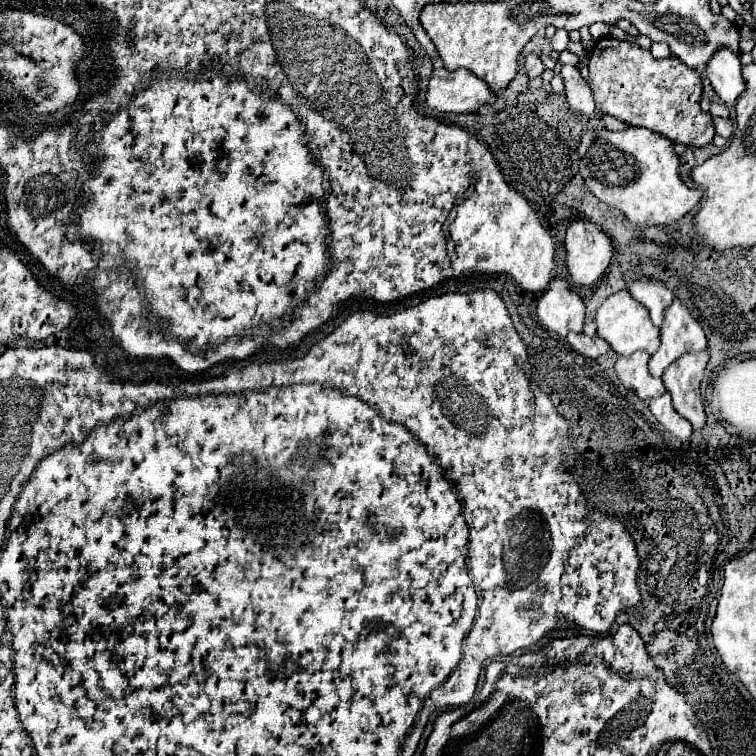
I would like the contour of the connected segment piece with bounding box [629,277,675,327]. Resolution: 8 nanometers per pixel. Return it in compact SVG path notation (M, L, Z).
M641 277L641 279L633 281L629 285L629 293L649 309L649 317L651 317L653 325L661 327L663 311L667 305L671 305L675 295L667 287L663 287L663 283L649 279L649 277Z

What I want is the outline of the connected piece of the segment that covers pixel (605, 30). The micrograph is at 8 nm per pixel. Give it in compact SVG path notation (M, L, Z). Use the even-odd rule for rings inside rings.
M597 22L589 26L589 32L595 41L599 41L599 39L609 35L612 26L611 24Z

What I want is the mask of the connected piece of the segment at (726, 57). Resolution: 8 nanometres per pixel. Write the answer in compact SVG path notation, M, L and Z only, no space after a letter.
M719 49L705 69L713 91L727 105L735 105L739 95L745 91L745 81L741 77L741 63L731 49Z

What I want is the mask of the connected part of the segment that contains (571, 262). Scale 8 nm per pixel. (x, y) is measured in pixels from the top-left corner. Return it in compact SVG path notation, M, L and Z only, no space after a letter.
M573 221L565 235L567 269L573 285L593 285L613 259L613 245L607 233L589 221Z

